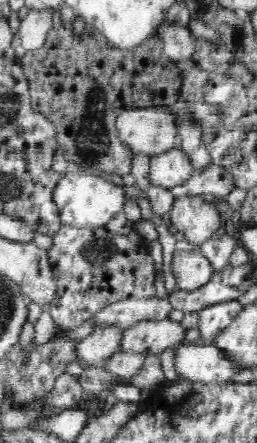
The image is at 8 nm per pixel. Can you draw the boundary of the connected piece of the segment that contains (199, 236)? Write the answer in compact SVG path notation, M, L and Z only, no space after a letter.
M182 196L175 200L169 218L176 228L184 232L185 238L192 244L199 246L204 241L214 237L220 228L220 213L213 204L203 202L202 196Z

